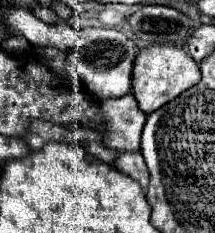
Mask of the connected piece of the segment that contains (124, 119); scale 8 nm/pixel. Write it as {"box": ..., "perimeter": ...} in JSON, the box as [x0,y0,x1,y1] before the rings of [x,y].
{"box":[96,93,146,151],"perimeter":[[[132,93],[118,99],[104,99],[100,103],[102,117],[106,119],[102,129],[96,129],[104,145],[112,151],[138,151],[140,135],[146,115],[138,109]]]}

